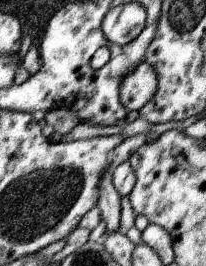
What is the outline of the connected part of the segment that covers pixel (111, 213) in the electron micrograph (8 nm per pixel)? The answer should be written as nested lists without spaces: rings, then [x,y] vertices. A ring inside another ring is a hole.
[[[112,170],[106,171],[102,175],[102,183],[98,185],[100,197],[98,197],[98,209],[100,209],[100,219],[105,223],[104,235],[118,233],[121,224],[120,197],[114,183],[112,183]]]

